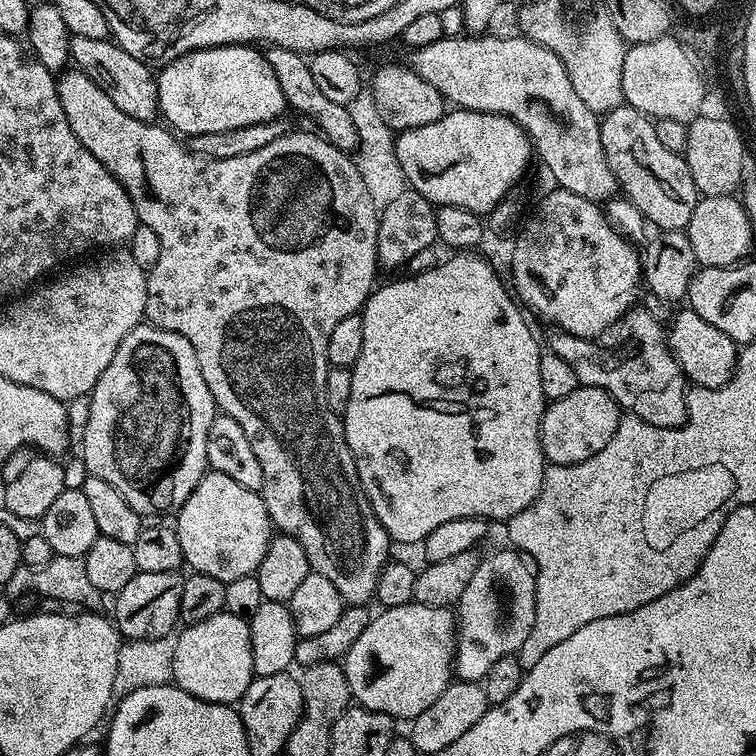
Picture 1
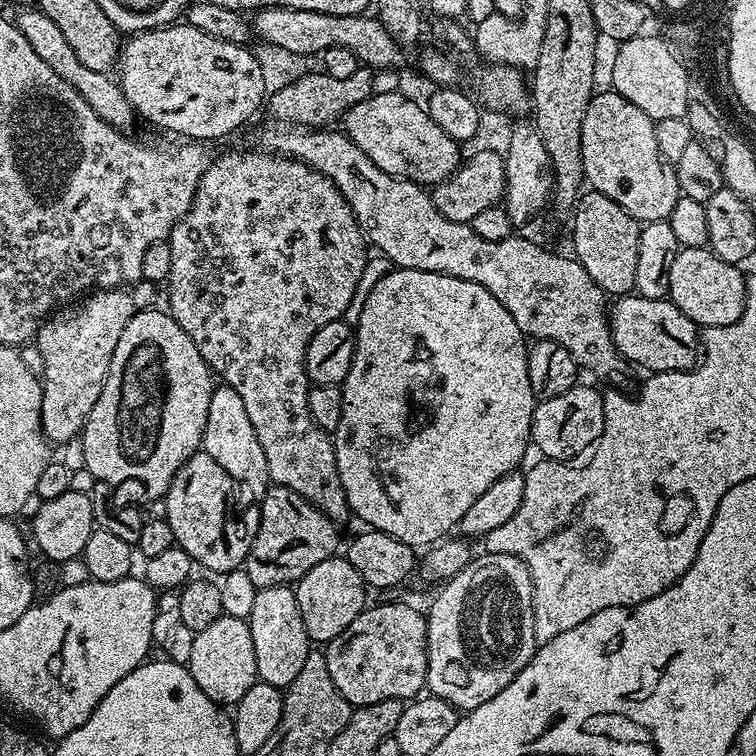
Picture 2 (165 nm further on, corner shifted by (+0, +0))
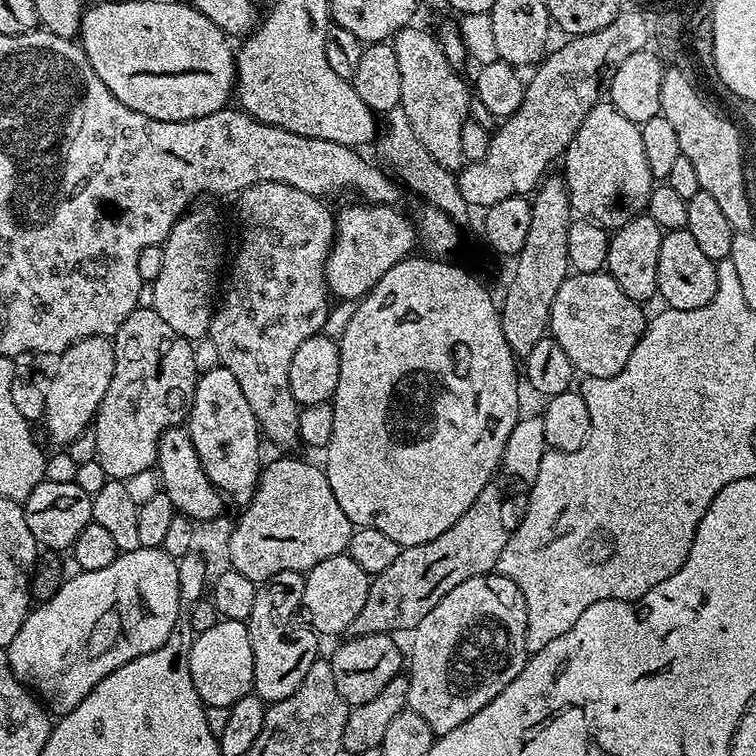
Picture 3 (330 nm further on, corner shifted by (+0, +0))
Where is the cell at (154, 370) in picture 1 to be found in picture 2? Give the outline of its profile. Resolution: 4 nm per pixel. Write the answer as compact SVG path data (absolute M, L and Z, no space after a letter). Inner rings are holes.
M156 306L145 308L143 312L136 312L134 318L130 318L130 322L126 322L126 330L122 330L122 338L118 338L118 346L114 346L114 354L110 358L102 394L98 394L98 402L94 402L94 410L90 410L88 421L84 424L82 439L84 442L84 466L90 470L90 474L94 474L97 482L119 486L119 484L126 483L127 480L137 480L150 495L164 498L167 497L170 482L174 482L174 474L178 474L181 466L195 452L201 451L206 430L206 414L210 414L214 373L202 358L202 354L198 354L198 346L194 346L190 334L186 334L186 330L182 330L182 326L178 326L178 322L172 315L164 310L159 312L158 308Z

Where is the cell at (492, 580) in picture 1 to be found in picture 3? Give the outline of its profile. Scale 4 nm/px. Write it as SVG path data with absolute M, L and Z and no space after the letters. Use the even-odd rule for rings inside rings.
M493 570L484 576L466 578L459 586L454 586L418 626L411 629L412 636L412 672L407 673L410 682L408 691L408 708L414 714L422 714L426 718L426 726L434 734L443 734L454 730L454 726L462 726L466 718L478 714L482 706L486 706L522 670L530 655L526 646L526 598L522 598L522 590L510 578Z

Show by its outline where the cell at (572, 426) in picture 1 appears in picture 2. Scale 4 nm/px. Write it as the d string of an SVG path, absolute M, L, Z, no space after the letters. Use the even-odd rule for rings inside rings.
M580 382L566 390L566 394L558 394L558 398L537 403L532 415L531 443L540 451L541 457L572 462L577 459L575 456L583 457L595 445L603 429L604 397L601 389L587 388L584 382Z

